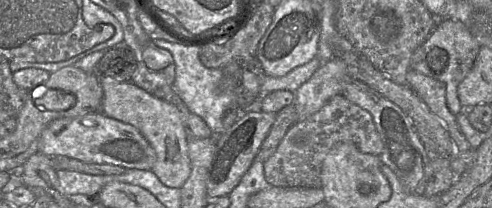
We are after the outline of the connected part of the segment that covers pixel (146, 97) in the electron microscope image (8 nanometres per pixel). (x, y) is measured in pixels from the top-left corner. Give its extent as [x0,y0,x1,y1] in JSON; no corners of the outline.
[98,78,191,188]

